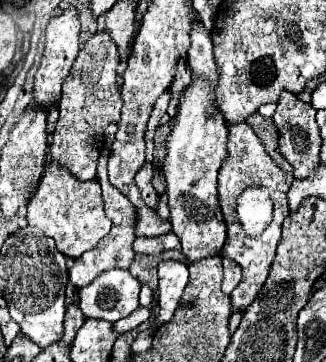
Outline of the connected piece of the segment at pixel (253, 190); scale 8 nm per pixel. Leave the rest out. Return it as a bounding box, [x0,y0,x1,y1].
[219,122,295,312]

